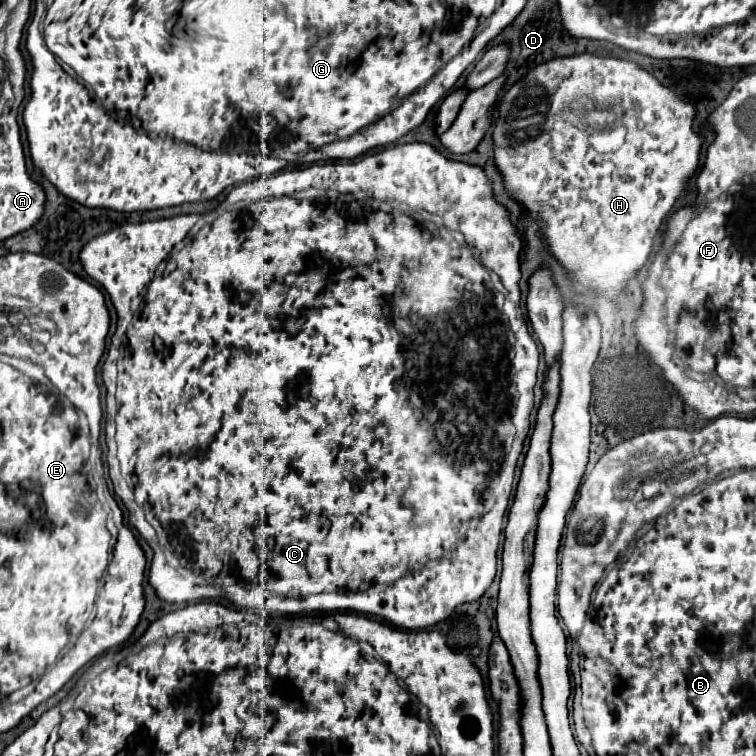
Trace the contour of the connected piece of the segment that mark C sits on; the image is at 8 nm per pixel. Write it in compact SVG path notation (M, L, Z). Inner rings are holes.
M426 143L396 145L396 147L388 147L384 151L366 155L364 159L358 159L358 161L352 161L352 163L313 164L308 169L284 171L280 175L272 177L272 179L266 179L266 181L260 181L258 179L258 181L250 181L250 183L237 185L221 203L220 207L222 208L218 208L218 211L226 211L226 213L222 213L212 223L204 225L194 235L194 239L190 239L176 255L172 255L166 261L164 267L158 267L158 265L168 257L168 253L172 251L174 245L178 245L180 241L184 241L184 237L190 233L190 229L198 221L198 215L178 215L170 218L162 218L160 221L148 221L148 223L121 224L108 231L108 233L104 233L104 235L94 237L82 249L82 253L80 253L80 261L82 261L84 271L110 293L112 303L114 303L114 307L118 311L118 329L116 329L116 333L112 337L112 347L110 347L108 359L106 359L106 363L102 367L102 381L104 381L106 391L108 391L106 393L108 469L110 469L110 479L112 479L115 494L130 509L130 523L138 529L138 533L142 535L142 539L153 549L154 556L152 569L150 569L150 585L156 589L158 597L164 599L164 601L168 601L168 603L188 603L188 601L198 601L198 599L222 599L222 597L226 597L226 599L230 599L232 603L238 605L238 599L240 599L238 593L240 593L240 589L244 589L244 593L246 593L246 601L244 603L246 605L238 605L238 607L264 607L264 609L268 609L268 613L276 613L276 611L278 613L302 613L302 611L324 611L324 609L326 611L356 611L356 613L364 613L364 615L378 615L378 617L394 623L396 627L410 629L410 631L418 631L418 629L436 625L438 621L446 619L458 605L480 599L482 593L488 589L488 585L492 583L492 579L496 575L497 551L503 531L502 519L504 519L504 513L508 509L508 497L510 497L510 493L504 493L504 491L510 491L512 477L514 477L519 458L518 455L522 451L523 443L529 431L530 411L534 407L534 393L532 393L532 389L536 385L536 371L538 371L538 357L540 357L540 353L538 353L538 345L534 343L532 335L529 334L528 326L523 318L523 312L520 309L521 291L518 289L520 263L518 263L518 255L520 255L520 249L522 249L522 241L516 235L516 227L508 219L508 211L500 203L496 203L494 193L492 193L492 189L488 185L488 177L486 177L486 173L480 167L446 159L442 153L438 153L434 147L430 147ZM309 188L315 188L321 191L332 189L340 191L340 193L320 193L320 191L306 193L304 190ZM460 243L470 243L472 247L476 247L479 252L480 261L474 259L472 247L460 247ZM140 293L142 293L142 299L138 301L138 309L134 309L134 319L132 319L132 307L130 305L132 305L132 299L138 297ZM406 327L414 327L414 335L406 335L406 332L404 332L406 331ZM410 343L418 343L418 351L422 351L422 361L424 363L430 363L430 359L434 363L430 363L430 365L410 365L410 359L406 359L406 347L410 347ZM144 513L146 513L146 519L158 529L160 541L156 537L154 527L144 519Z

